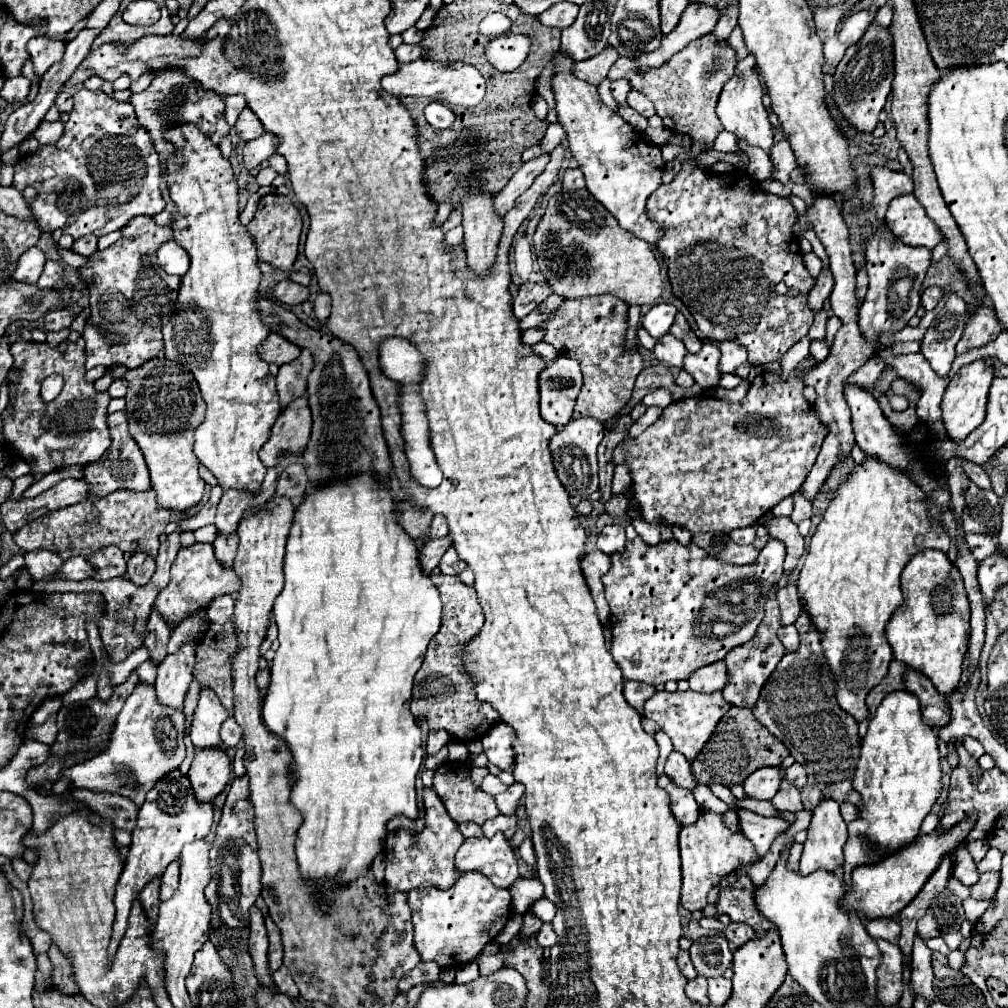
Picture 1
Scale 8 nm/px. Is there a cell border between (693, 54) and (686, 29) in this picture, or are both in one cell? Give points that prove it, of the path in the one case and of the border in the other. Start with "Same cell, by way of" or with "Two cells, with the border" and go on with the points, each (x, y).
Two cells, with the border (656, 68), (669, 61), (670, 57), (673, 57), (678, 51), (685, 49), (690, 41), (699, 39), (702, 35), (713, 33)

